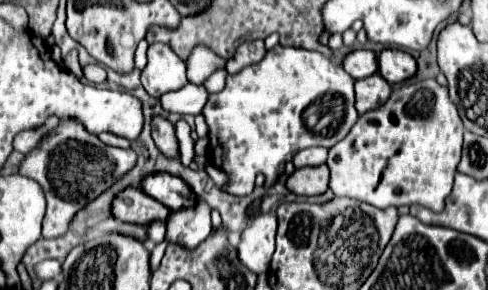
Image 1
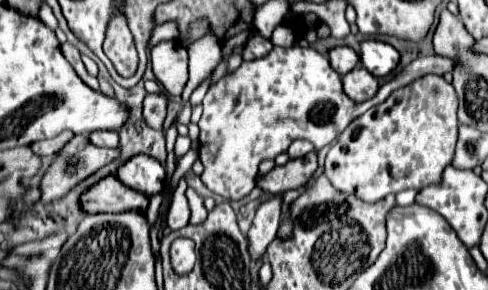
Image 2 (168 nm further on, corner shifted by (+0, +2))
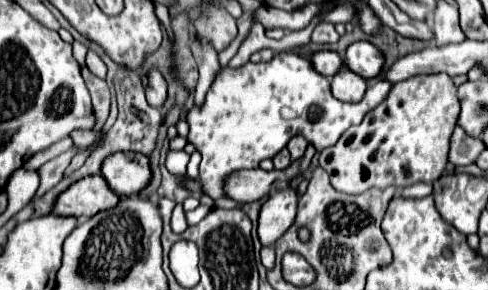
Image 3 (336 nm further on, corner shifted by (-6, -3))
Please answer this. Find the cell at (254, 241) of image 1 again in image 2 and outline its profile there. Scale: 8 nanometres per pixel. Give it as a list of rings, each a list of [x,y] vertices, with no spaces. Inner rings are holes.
[[[275,196],[257,208],[253,224],[247,232],[249,254],[253,262],[265,256],[267,246],[275,240],[279,226],[281,226],[281,196]]]

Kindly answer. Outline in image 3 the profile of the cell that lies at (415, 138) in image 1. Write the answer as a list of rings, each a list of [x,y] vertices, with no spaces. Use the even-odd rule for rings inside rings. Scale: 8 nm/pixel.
[[[443,73],[415,75],[411,79],[395,83],[387,95],[387,101],[371,109],[359,125],[349,127],[335,145],[323,149],[319,153],[319,165],[329,173],[331,185],[337,191],[351,195],[363,193],[371,187],[385,189],[393,185],[403,189],[419,181],[435,183],[435,179],[439,179],[447,167],[447,149],[451,133],[457,125],[457,117],[459,117],[459,99],[457,99],[457,87],[453,85],[451,77]]]

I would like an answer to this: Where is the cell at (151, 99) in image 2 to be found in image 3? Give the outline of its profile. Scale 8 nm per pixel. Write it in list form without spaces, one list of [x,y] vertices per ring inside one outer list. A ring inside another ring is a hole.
[[[149,69],[149,75],[147,75],[149,83],[145,87],[145,93],[147,93],[147,101],[153,105],[153,107],[161,107],[167,99],[167,81],[165,77],[159,73],[159,69]]]

